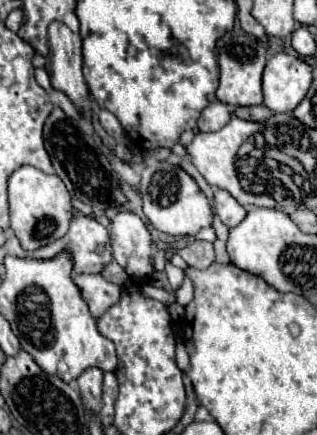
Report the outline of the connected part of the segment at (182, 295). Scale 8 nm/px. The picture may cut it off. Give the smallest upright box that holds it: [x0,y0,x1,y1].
[175,277,194,306]

